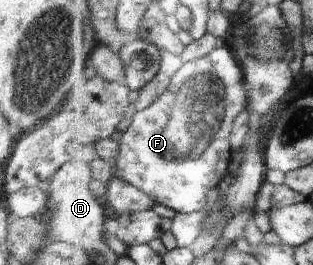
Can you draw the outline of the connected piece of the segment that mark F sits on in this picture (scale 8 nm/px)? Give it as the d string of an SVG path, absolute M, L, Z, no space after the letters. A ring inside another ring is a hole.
M215 48L211 53L197 59L197 62L193 64L185 64L179 74L173 78L173 86L145 112L139 112L139 116L135 118L133 124L127 124L118 137L120 143L120 155L115 163L117 168L117 177L123 177L127 182L138 186L143 192L153 197L153 200L157 204L167 204L169 208L176 210L178 213L201 213L209 212L209 192L213 188L217 188L225 176L229 176L231 179L231 164L235 164L235 136L231 136L235 132L235 120L239 120L239 116L243 116L243 110L247 110L249 106L249 90L247 90L247 84L245 84L245 70L241 68L241 64L237 62L235 52L231 52L229 48Z

